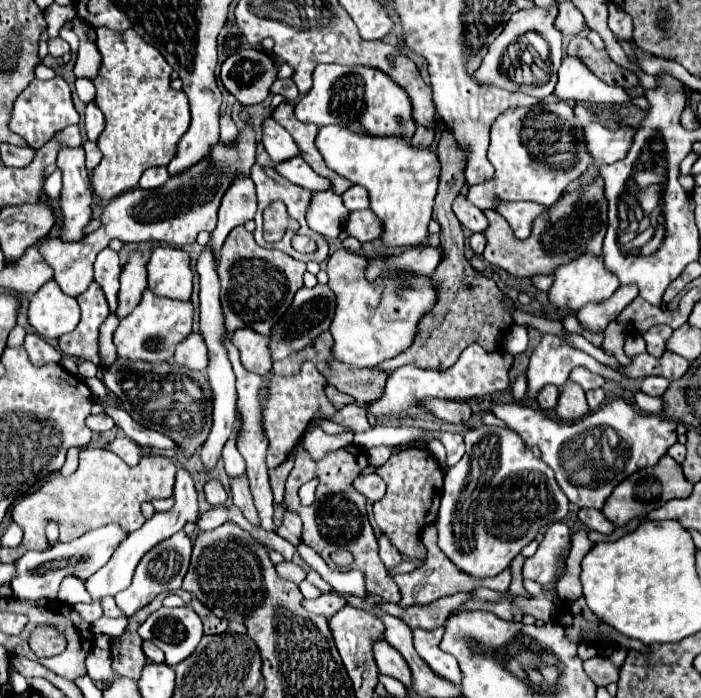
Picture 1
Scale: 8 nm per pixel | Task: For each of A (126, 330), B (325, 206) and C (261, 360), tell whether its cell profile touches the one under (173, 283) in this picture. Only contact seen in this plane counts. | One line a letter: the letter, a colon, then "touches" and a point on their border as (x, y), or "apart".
A: touches (166, 296)
B: apart
C: apart

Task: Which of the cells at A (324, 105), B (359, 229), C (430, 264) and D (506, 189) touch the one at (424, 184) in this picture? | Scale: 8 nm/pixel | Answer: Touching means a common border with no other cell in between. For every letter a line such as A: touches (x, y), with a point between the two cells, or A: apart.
A: touches (366, 132)
B: touches (380, 220)
C: touches (417, 245)
D: apart

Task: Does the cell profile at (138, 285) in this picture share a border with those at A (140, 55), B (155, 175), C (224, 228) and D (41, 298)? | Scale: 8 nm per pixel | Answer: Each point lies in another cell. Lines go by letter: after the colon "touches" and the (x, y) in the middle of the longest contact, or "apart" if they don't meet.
A: apart
B: apart
C: apart
D: apart

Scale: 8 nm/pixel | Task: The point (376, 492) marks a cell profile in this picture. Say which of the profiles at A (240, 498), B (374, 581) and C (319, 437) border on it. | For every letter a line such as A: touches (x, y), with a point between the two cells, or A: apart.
A: apart
B: touches (356, 489)
C: apart

